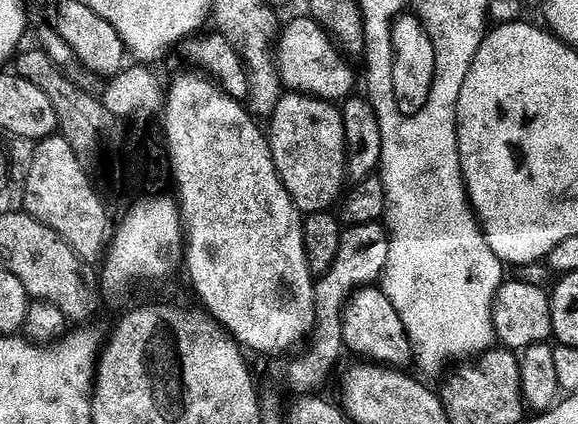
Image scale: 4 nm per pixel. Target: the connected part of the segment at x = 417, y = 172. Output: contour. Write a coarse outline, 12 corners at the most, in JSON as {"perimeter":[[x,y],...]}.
{"perimeter":[[456,111],[382,145],[382,289],[421,376],[497,338],[506,282]]}

